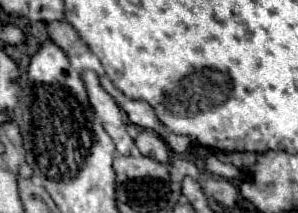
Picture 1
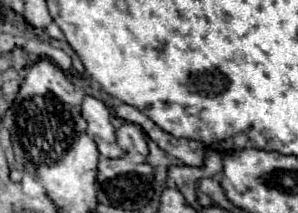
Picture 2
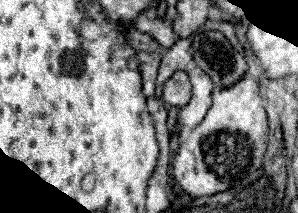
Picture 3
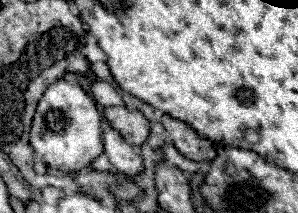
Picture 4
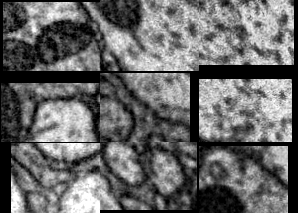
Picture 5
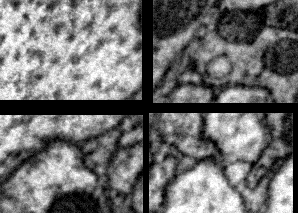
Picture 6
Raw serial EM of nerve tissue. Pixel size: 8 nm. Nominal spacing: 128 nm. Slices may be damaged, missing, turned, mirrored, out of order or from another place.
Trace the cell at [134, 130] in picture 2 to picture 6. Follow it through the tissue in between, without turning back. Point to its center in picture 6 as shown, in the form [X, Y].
[180, 118]

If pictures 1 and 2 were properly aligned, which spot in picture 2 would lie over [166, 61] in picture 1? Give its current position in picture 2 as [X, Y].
[150, 61]

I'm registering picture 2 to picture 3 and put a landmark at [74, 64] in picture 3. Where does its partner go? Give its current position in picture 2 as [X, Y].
[221, 87]

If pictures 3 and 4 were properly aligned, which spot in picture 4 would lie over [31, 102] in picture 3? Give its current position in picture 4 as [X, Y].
[246, 33]

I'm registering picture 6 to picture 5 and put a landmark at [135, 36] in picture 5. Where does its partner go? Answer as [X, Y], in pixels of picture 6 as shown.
[167, 32]

